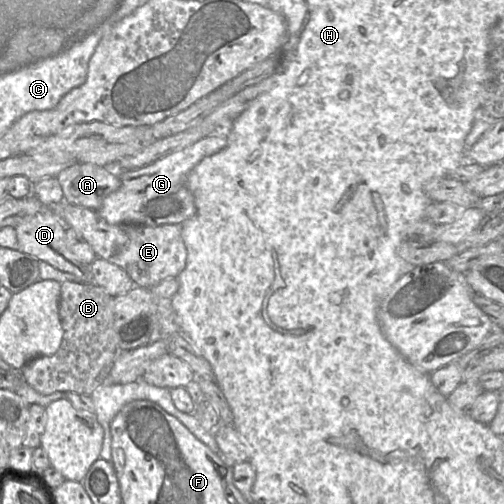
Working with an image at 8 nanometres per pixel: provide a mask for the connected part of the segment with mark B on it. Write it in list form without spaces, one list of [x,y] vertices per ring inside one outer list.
[[[67,280],[61,283],[60,288],[59,317],[63,328],[60,347],[50,356],[39,356],[26,363],[21,369],[21,378],[42,395],[54,392],[91,395],[100,385],[111,382],[109,373],[114,360],[121,351],[127,351],[120,350],[116,343],[113,324],[114,297],[93,283],[77,283]]]

